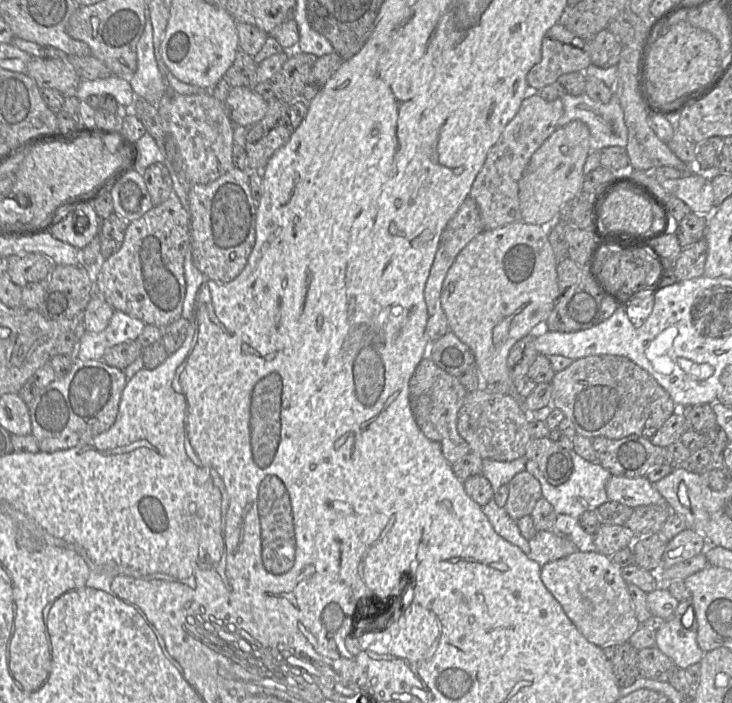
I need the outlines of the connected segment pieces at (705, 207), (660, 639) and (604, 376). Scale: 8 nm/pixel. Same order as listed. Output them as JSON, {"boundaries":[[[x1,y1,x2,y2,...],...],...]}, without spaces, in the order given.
{"boundaries":[[[690,172,677,179,658,182,671,196,682,200,691,212,710,216,714,211,713,189,706,174]],[[673,618,656,631,655,646,681,669,700,663,706,653,697,643,697,631,684,628]],[[592,355,574,360,567,368,556,372,551,381,551,406,561,410,576,429,577,434,594,439,622,439,631,435,653,437,679,408,668,392,646,370,626,357]]]}

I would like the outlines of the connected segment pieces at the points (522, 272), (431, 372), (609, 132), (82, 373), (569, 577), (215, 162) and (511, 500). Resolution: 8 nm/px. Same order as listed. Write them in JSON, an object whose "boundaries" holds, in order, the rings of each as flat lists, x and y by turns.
{"boundaries":[[[523,221,514,222,494,229,484,229,476,235,468,244,458,253,452,265,448,269,440,292,441,307,446,315,448,328,460,341,467,345,474,355,474,366,476,367,483,384,505,383,508,385,508,394,512,397,518,397,518,393,507,367,507,359,513,345,523,337,531,334,532,330,540,322,546,322,553,310,556,298,558,296,558,276,557,276,557,258,548,240,547,226,539,226,525,223]],[[423,357,409,380,411,410,422,433,431,441,438,442,442,454,452,465,469,453,468,443,457,431,457,415,468,391,457,377,439,368,430,357]],[[584,92,580,95,563,94,561,100,564,112,558,120,558,127,574,120,584,122,590,131,591,151,626,147,628,130,617,96,613,95,608,103,597,103]],[[73,358,72,367,67,375,39,389,37,396,28,404,31,435,36,439,39,450,55,452,73,448,107,431,115,422,121,394,127,381,123,370,109,366,103,360,81,361,79,358]],[[575,552,565,558,550,562,542,566,541,580,548,591,559,602,569,619,579,632,591,643,601,647,610,644,628,642,638,630,638,622,627,583,621,575,621,568,608,557,599,552]],[[208,93,171,94,168,110,168,135,175,140,185,164,185,183,208,184,233,166,234,126,224,106]],[[529,472,516,474,508,483,509,495,504,506,509,516,517,521,524,516,531,516,542,490,539,481]]]}

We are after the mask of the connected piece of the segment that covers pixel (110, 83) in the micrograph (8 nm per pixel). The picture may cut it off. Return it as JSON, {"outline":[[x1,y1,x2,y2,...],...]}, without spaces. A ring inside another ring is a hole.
{"outline":[[116,75,96,80,81,79,75,96,79,100,86,100,90,95,112,95,120,105,130,108,131,112,137,98,129,80]]}

